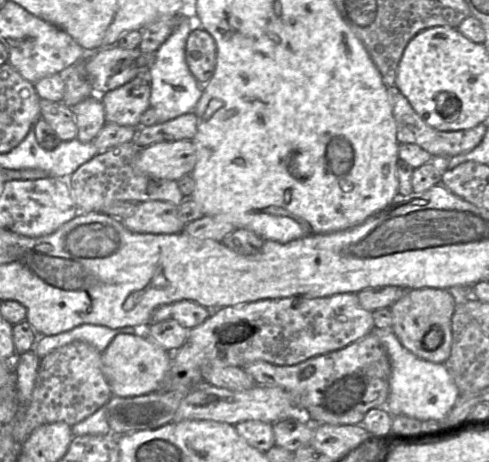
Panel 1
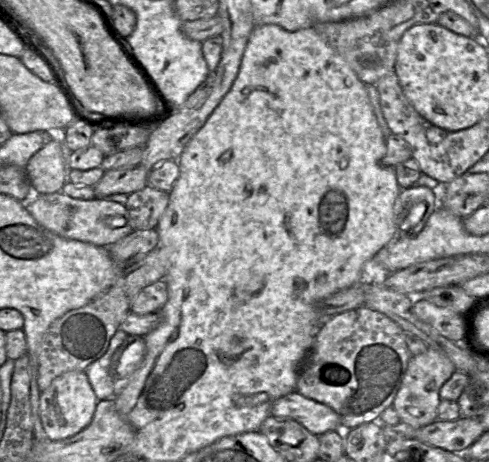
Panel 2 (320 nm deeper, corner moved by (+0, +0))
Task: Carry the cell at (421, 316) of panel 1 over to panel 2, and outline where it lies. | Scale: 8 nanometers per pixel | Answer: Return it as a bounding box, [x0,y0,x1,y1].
[392,348,456,429]

